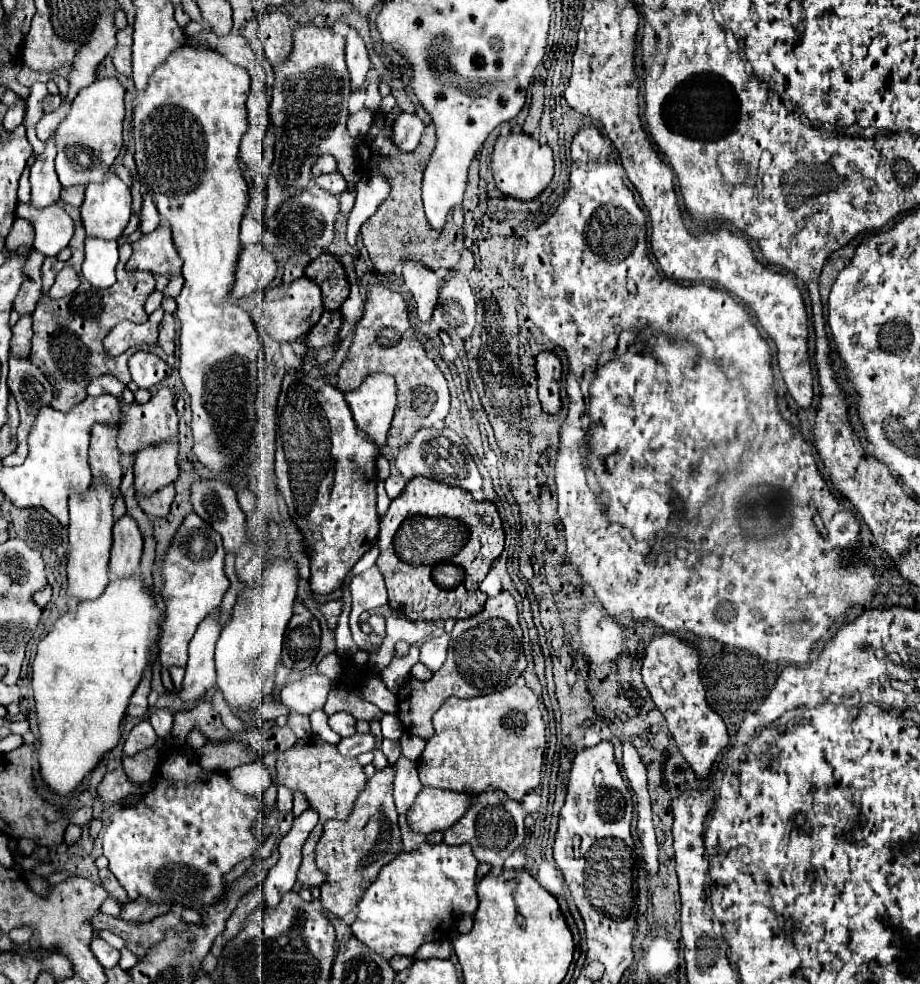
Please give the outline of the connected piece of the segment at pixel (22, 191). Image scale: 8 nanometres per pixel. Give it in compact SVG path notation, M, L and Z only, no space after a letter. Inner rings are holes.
M26 166L22 178L20 178L20 188L18 188L18 198L22 202L30 202L30 182L28 182L28 174L30 174L30 166Z

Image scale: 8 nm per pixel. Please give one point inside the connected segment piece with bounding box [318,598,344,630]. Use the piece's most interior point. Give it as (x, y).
(331, 610)

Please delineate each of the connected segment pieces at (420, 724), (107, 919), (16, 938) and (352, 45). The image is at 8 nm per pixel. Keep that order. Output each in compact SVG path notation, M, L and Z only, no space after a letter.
M518 610L510 622L502 622L498 616L472 616L468 620L458 620L450 634L448 658L444 666L434 672L426 682L410 678L398 692L398 718L402 728L414 736L428 740L434 734L432 716L450 696L474 698L496 690L504 690L516 682L516 678L526 668L524 650L520 648L522 628L518 624Z
M99 912L92 920L90 920L90 926L94 928L94 931L99 929L110 930L122 938L128 940L128 948L138 956L138 958L144 958L146 952L154 946L154 944L160 944L164 940L164 932L174 928L174 930L180 930L184 932L186 930L186 924L182 922L180 916L176 916L174 912L168 912L164 916L158 916L150 922L140 922L140 924L134 924L134 922L126 922L126 920L118 920L117 917L112 917Z
M20 926L20 928L16 928L16 930L10 932L10 938L12 938L12 942L16 942L16 944L28 942L30 936L32 936L32 928L30 928L30 926Z
M352 26L346 36L346 64L350 70L350 80L352 80L354 88L358 88L364 82L366 72L370 70L370 60L368 60L368 50L366 50L362 38L358 36L358 32Z

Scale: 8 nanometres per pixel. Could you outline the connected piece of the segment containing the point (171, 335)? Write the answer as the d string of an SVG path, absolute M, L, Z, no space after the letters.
M164 314L164 320L162 320L162 324L160 324L158 344L162 346L162 350L164 350L166 354L174 354L174 350L176 350L176 344L174 344L174 340L176 340L176 330L178 330L178 326L176 326L174 316L172 316L172 314Z

